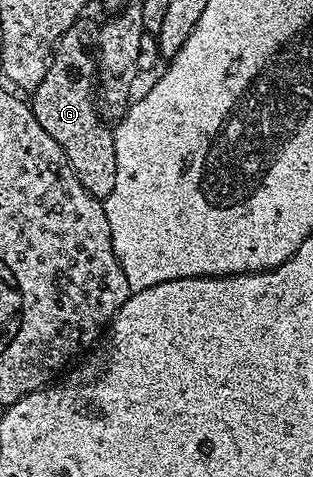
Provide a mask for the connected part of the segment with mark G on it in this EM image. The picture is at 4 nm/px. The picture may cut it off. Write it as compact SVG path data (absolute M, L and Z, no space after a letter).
M88 18L76 19L74 25L62 33L52 49L42 81L31 92L30 106L38 125L42 125L42 129L58 141L62 153L66 153L66 161L70 161L82 189L102 201L110 189L114 189L118 157L113 128L105 122L97 107L97 62L89 44L95 40L98 23Z

